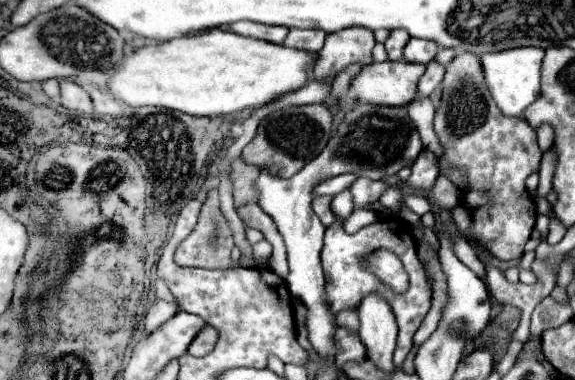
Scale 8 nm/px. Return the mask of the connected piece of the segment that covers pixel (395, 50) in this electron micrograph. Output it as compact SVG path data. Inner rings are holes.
M394 29L394 31L390 33L390 37L386 39L388 57L390 57L392 61L400 61L400 59L402 59L402 51L404 51L404 47L406 47L408 41L410 41L408 31L404 31L404 29Z

